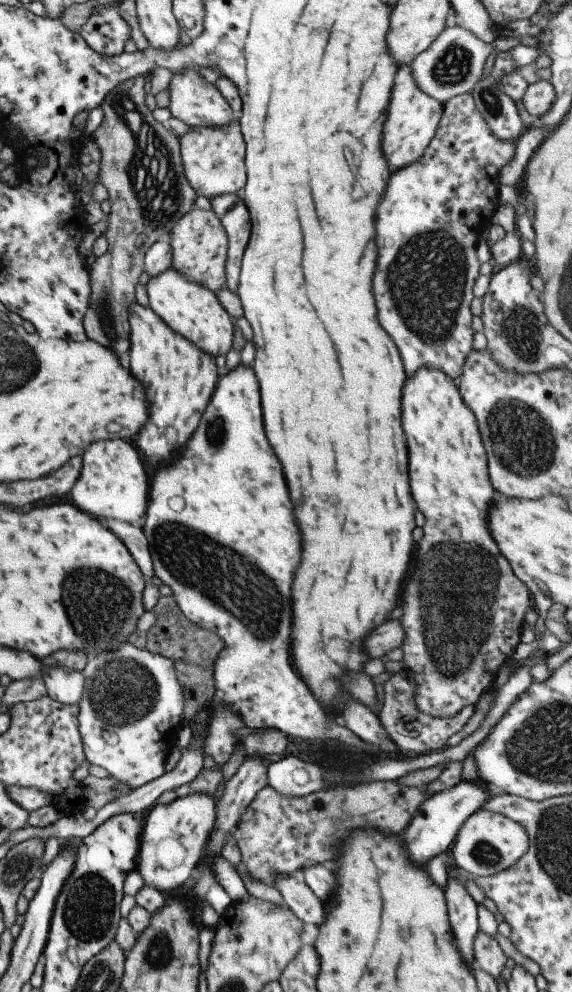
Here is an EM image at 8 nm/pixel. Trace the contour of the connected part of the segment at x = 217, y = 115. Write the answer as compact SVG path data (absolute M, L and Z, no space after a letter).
M195 67L184 68L173 73L168 90L170 92L170 104L167 106L167 110L170 111L171 117L179 119L187 126L224 128L231 125L234 118L237 118L237 115L231 111L215 86L207 83Z

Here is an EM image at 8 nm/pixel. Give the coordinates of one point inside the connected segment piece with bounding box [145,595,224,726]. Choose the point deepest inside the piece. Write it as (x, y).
(192, 650)

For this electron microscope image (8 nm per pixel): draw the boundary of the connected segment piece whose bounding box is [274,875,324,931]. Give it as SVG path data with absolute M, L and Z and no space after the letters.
M278 875L274 882L285 907L305 924L305 928L311 931L321 926L324 920L323 906L298 876Z

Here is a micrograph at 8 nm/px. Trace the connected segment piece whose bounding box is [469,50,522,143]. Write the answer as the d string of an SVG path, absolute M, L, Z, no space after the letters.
M511 50L507 52L498 52L493 60L493 68L485 78L481 78L469 92L475 111L485 122L490 134L499 141L513 143L521 134L522 122L519 118L515 104L500 90L500 80L505 74L515 72L514 63L512 62Z

